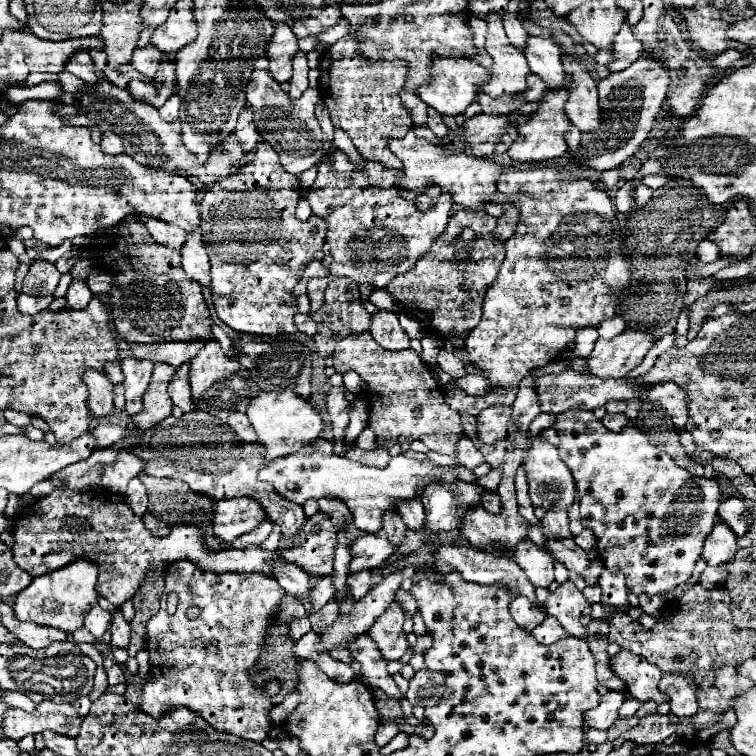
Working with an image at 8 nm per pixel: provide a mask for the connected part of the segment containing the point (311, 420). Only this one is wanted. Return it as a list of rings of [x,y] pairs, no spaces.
[[[284,391],[284,393],[260,393],[258,397],[254,397],[246,409],[246,415],[258,435],[256,443],[266,447],[266,463],[278,459],[278,457],[286,457],[292,455],[296,451],[300,451],[302,447],[306,447],[308,443],[312,443],[324,429],[322,417],[320,413],[312,407],[310,401],[298,397],[292,391]]]

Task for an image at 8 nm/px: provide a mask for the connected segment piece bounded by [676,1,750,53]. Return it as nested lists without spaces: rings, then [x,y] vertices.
[[[698,1],[690,9],[676,9],[688,29],[688,39],[698,45],[698,49],[706,53],[722,53],[726,49],[738,49],[738,51],[750,51],[746,45],[740,45],[738,41],[724,39],[724,29],[728,29],[728,23],[722,23],[718,9],[712,5]]]

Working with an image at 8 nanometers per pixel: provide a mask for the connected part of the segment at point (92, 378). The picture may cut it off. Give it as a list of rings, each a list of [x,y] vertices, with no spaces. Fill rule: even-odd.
[[[86,369],[82,373],[82,379],[86,381],[86,387],[90,391],[88,407],[92,409],[92,417],[106,417],[112,413],[112,383],[110,379],[96,369]]]

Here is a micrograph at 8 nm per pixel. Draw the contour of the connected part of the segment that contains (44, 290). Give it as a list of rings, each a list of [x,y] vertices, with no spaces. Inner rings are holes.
[[[36,261],[30,265],[28,275],[24,277],[22,291],[28,295],[44,295],[46,297],[46,295],[54,293],[58,279],[60,279],[60,273],[54,267],[54,263]]]

